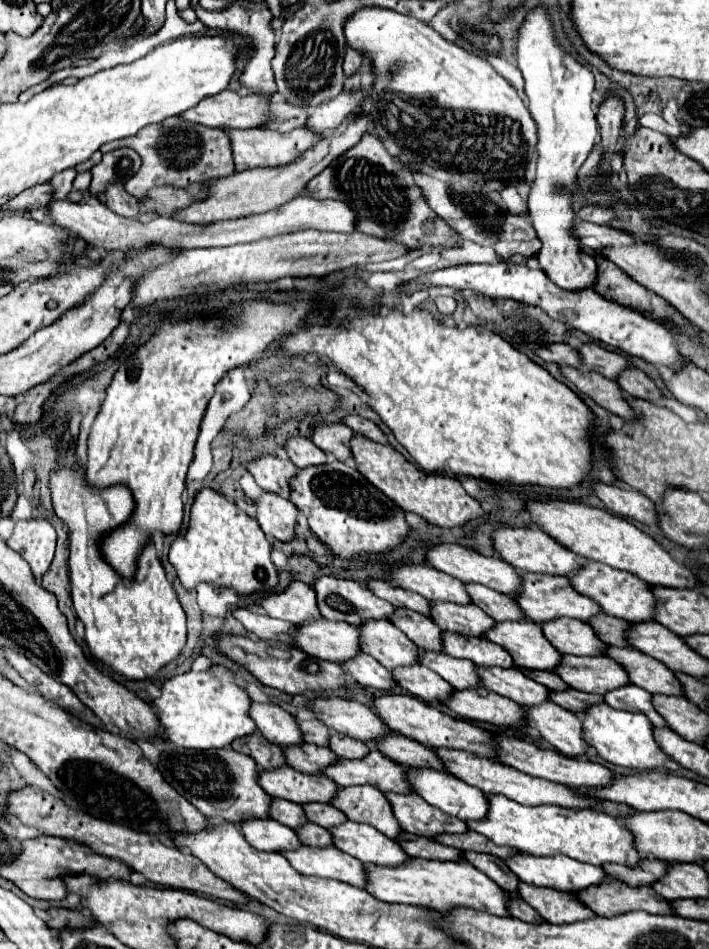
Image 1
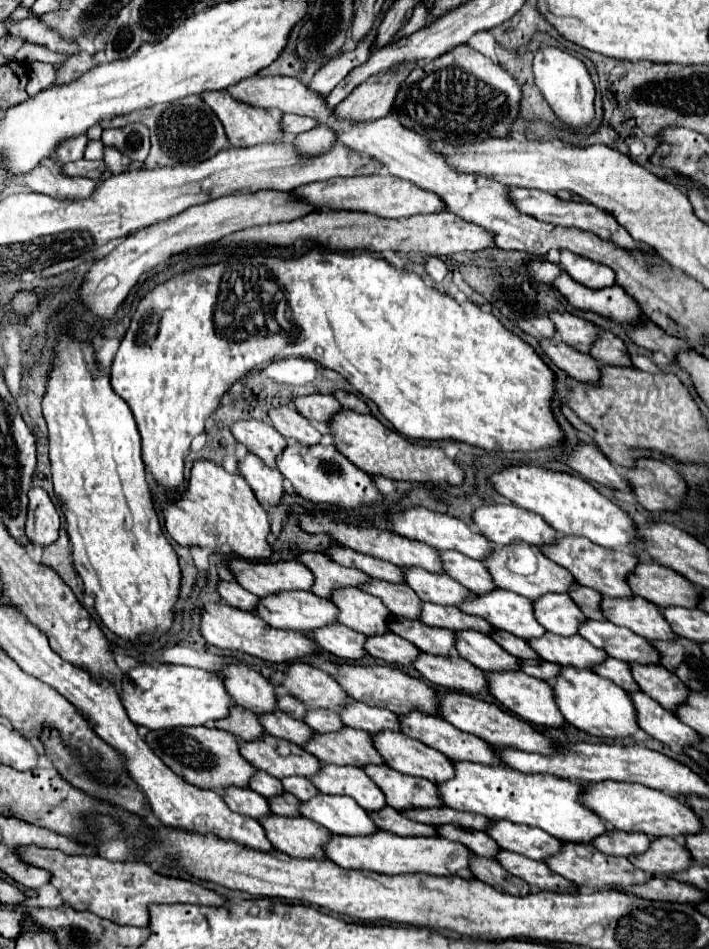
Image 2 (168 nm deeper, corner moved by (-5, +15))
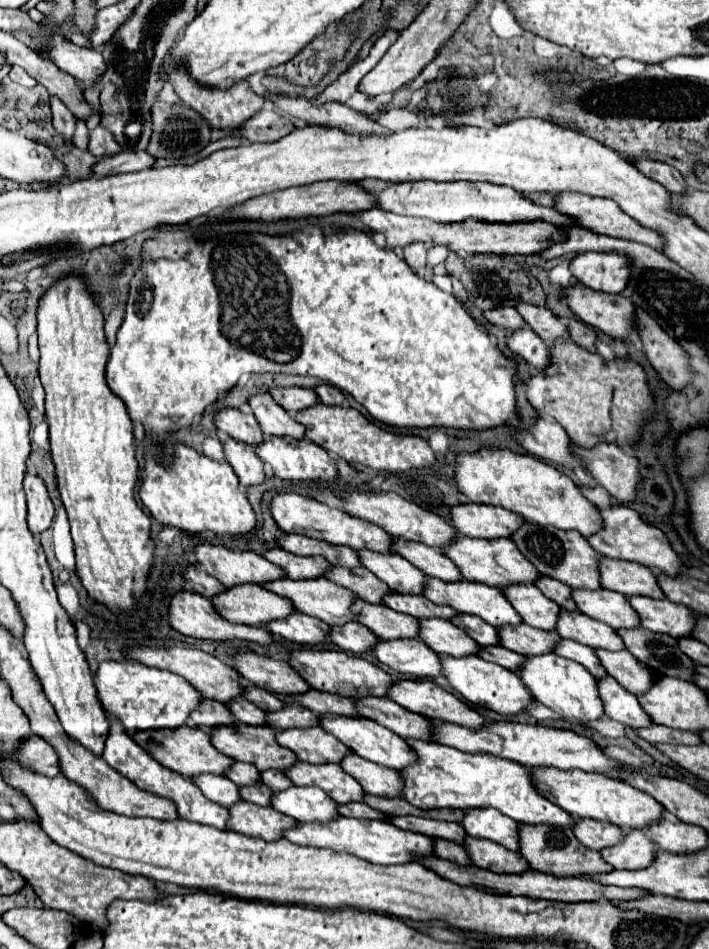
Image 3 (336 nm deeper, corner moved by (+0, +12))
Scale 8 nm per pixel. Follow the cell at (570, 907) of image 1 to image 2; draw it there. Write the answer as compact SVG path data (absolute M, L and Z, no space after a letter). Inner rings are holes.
M501 849L497 853L497 863L515 877L525 879L533 889L539 891L557 891L557 893L577 893L577 887L553 873L543 861L533 861L529 857L521 857L519 853L509 853Z

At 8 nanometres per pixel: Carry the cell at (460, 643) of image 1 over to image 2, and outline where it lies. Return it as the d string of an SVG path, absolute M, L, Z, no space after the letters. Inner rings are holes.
M423 603L419 619L425 625L445 627L445 629L451 629L451 631L473 629L473 631L481 631L485 635L489 635L493 631L493 627L487 621L481 621L481 617L467 615L467 613L463 613L459 609L453 609L453 607L447 607L447 605L429 605L429 603Z

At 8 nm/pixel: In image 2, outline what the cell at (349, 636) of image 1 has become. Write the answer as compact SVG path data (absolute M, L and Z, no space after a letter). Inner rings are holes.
M289 591L261 597L255 605L255 613L279 629L311 631L335 623L339 611L329 599L321 599L311 591Z

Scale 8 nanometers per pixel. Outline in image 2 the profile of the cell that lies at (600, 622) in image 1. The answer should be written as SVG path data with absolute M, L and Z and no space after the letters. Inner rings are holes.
M571 585L571 589L567 593L579 605L579 609L585 613L587 619L603 621L603 613L599 607L601 593L597 593L595 589L589 589L589 587L581 587L581 585Z

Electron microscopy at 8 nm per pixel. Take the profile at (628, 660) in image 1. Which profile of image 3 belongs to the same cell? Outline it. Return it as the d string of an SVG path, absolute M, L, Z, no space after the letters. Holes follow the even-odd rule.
M560 610L558 616L558 626L556 630L560 632L562 638L586 644L590 648L602 648L602 650L610 650L610 652L618 652L624 650L624 642L620 640L620 636L616 634L616 630L612 630L608 624L598 622L594 618L588 618L582 612L568 612L568 610Z

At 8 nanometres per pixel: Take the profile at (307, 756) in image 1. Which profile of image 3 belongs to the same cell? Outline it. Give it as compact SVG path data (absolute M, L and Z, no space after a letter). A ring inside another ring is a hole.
M244 698L234 700L228 708L244 724L250 724L250 726L266 726L266 712L260 710L256 704L244 700Z

